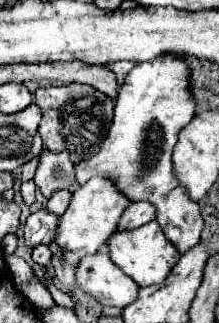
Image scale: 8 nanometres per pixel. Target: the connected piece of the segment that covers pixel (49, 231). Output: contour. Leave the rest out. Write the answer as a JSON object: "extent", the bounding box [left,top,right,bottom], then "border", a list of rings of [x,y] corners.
{"extent":[24,209,58,247],"border":[[[40,209],[32,213],[24,225],[26,245],[36,247],[40,243],[50,243],[56,235],[56,229],[58,229],[58,215],[50,213],[48,209]]]}

